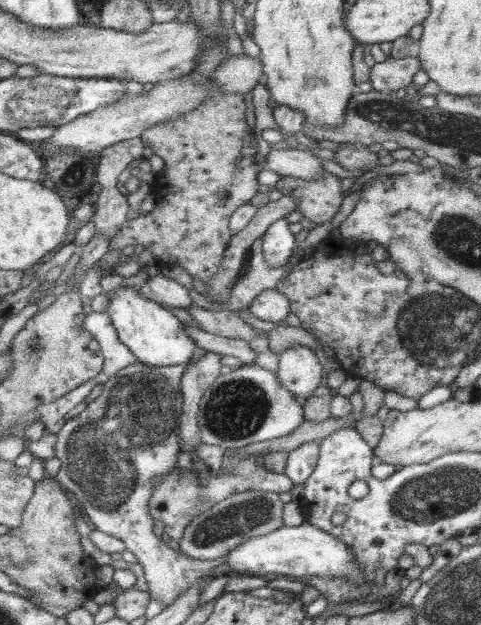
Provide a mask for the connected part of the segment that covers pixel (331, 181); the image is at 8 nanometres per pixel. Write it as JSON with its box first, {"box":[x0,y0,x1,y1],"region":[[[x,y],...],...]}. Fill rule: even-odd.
{"box":[269,171,350,225],"region":[[[324,171],[321,177],[312,180],[280,175],[277,184],[269,191],[274,189],[294,197],[296,211],[309,221],[322,225],[339,212],[350,187],[336,175]]]}

